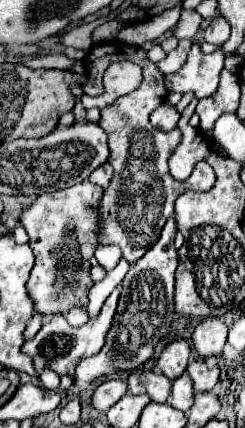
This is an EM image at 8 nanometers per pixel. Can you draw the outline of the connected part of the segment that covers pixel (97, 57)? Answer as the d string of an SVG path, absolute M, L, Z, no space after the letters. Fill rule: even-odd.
M116 39L106 43L96 43L84 59L87 68L90 69L89 81L81 86L84 93L90 96L103 93L102 74L108 65L124 59L142 67L144 81L136 91L124 97L118 97L112 105L102 109L100 127L108 133L108 145L110 145L108 163L114 167L114 177L112 177L112 183L104 189L104 197L100 201L100 219L104 219L102 231L100 231L100 243L118 245L122 251L122 259L126 259L132 265L158 241L158 235L166 219L174 213L174 201L178 199L178 195L186 193L188 189L208 191L214 185L214 171L202 159L196 163L192 175L186 181L178 181L170 175L168 159L170 159L170 153L180 143L182 133L178 129L170 133L162 133L154 129L148 121L150 113L166 101L168 89L164 83L164 73L158 69L156 63L152 63L146 57L146 49L126 45Z

